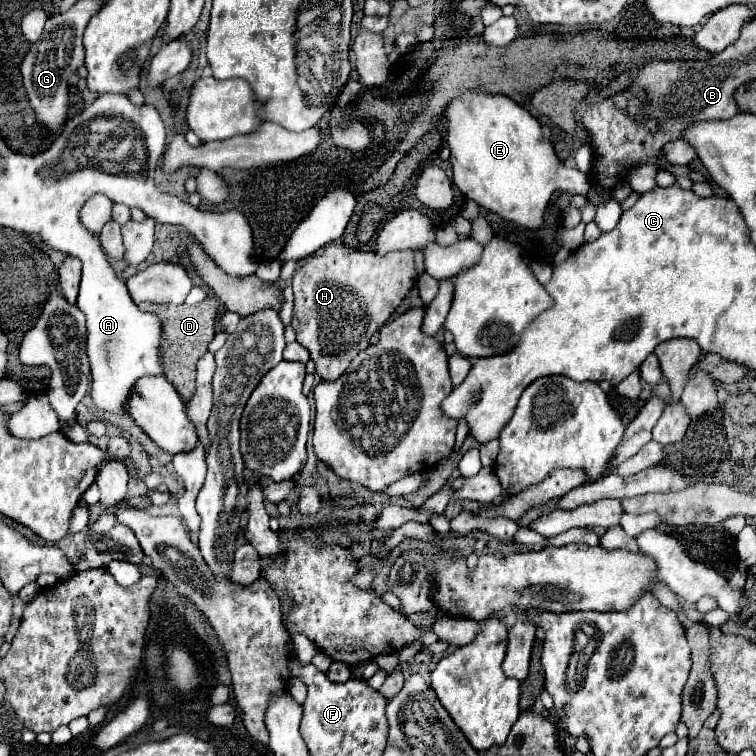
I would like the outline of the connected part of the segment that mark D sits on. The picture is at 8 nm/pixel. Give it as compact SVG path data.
M210 294L204 302L198 306L170 306L170 304L152 304L144 302L138 306L140 310L154 312L160 316L164 324L164 334L166 334L166 346L164 350L164 366L166 366L166 378L172 382L172 386L178 390L182 400L190 400L196 392L196 362L202 358L202 354L208 352L208 344L214 338L214 322L216 322L216 312L218 304L214 296Z

